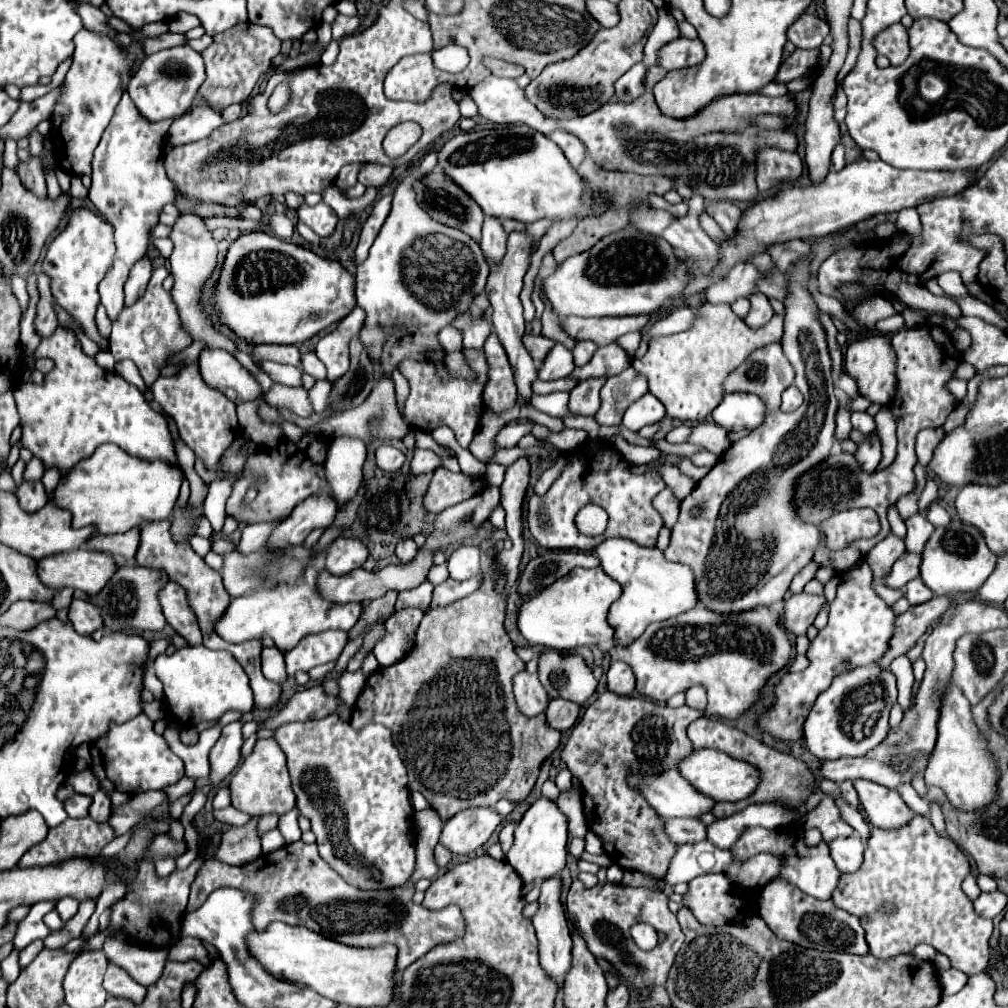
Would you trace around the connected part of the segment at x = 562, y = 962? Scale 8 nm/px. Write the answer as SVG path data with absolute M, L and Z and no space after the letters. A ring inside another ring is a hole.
M560 877L554 879L546 879L546 883L542 883L542 893L540 893L540 909L538 913L532 917L538 941L540 941L540 965L546 971L548 979L554 981L558 985L558 989L562 989L564 985L564 977L570 971L570 963L572 963L572 937L568 931L568 921L560 903Z

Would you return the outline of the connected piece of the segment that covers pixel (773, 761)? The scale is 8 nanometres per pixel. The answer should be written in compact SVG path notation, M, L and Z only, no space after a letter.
M700 717L696 721L692 721L686 729L688 733L688 739L692 741L692 745L696 749L702 749L702 747L708 747L708 749L718 749L734 759L740 759L740 761L746 761L750 765L754 765L760 773L760 783L758 783L758 789L742 799L742 801L736 801L736 803L728 803L728 801L718 801L714 803L712 807L712 813L716 817L728 817L728 815L734 815L738 811L742 811L744 807L752 805L752 803L760 803L760 801L774 801L774 799L782 799L784 803L798 803L800 799L804 799L806 795L810 795L810 783L816 779L814 773L800 761L800 759L794 759L792 755L786 755L786 753L780 753L776 749L770 749L766 747L764 743L756 741L754 737L748 737L744 735L742 731L730 727L730 725L724 725L720 721L714 721L710 717Z

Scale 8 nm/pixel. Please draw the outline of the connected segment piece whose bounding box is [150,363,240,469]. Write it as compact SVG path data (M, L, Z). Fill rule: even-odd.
M188 363L172 377L158 377L150 391L154 393L158 405L176 421L182 441L192 449L196 457L200 457L208 469L213 469L226 447L236 439L240 431L236 403L218 389L206 387L206 383L202 383L196 363Z

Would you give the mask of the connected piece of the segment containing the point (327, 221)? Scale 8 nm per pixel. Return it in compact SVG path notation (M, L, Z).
M318 203L316 207L298 207L298 221L306 223L314 233L318 233L320 237L328 237L334 233L338 217L336 213L326 207L324 203Z

